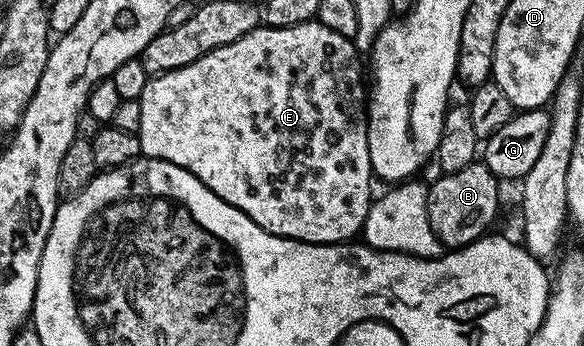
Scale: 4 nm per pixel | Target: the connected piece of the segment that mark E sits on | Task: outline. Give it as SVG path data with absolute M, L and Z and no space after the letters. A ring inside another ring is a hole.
M313 20L306 24L294 24L294 28L274 28L261 24L242 36L242 40L234 40L234 44L218 48L202 56L202 60L194 60L194 64L186 64L186 68L149 77L138 100L142 108L142 124L138 131L140 153L146 158L166 160L170 164L178 164L178 168L186 168L186 172L202 180L202 184L206 184L214 196L226 200L226 204L250 216L254 224L280 238L293 238L299 242L351 242L363 231L368 209L374 201L374 175L368 147L366 70L360 67L360 59L362 54L356 49L353 39L330 32L330 28L321 22Z

